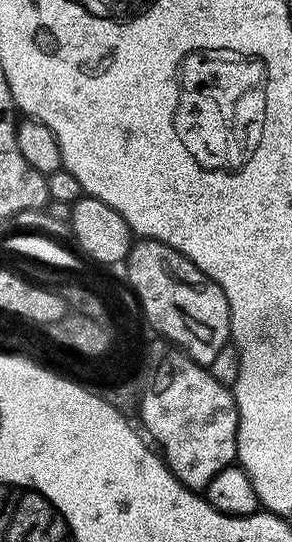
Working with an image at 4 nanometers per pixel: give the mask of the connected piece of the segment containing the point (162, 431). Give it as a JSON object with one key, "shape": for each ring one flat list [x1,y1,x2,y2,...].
{"shape":[[173,355,161,367,157,394,145,404,145,418,149,429,161,439,159,450,165,464,179,481,194,492,204,491,205,486,223,472,223,468,237,462,237,401,233,398,233,391,215,380,206,367,190,366,184,355]]}

